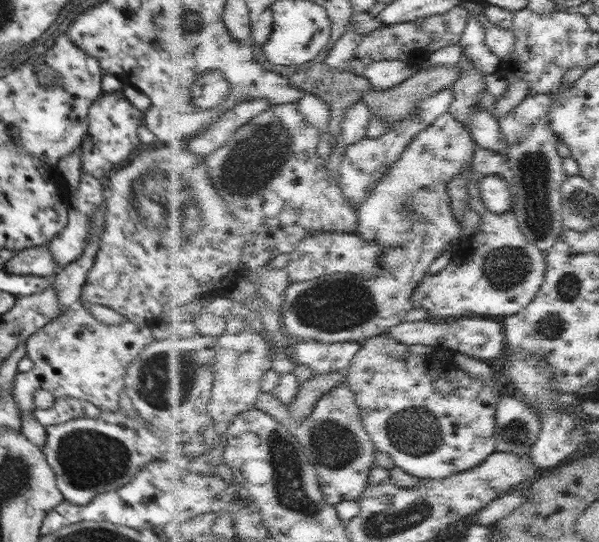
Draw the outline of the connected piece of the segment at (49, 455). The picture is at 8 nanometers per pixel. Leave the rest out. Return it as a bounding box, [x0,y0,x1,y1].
[42,417,163,505]

